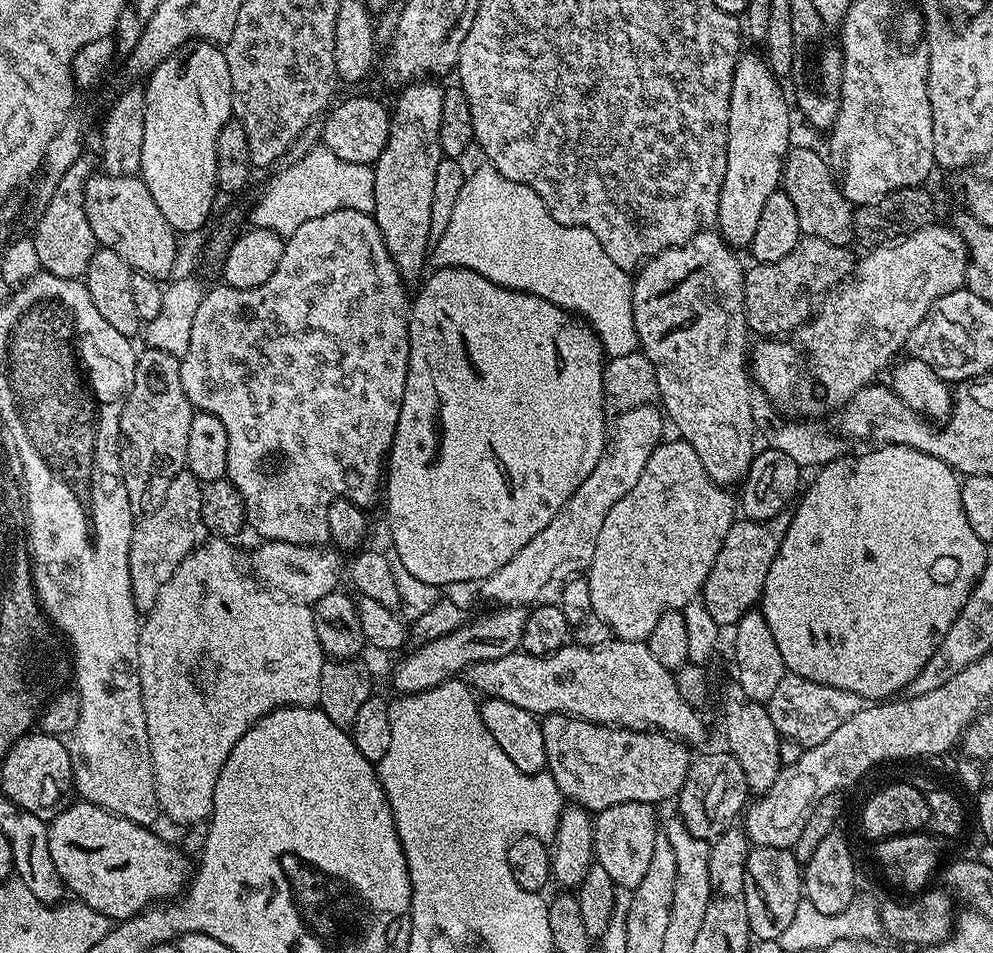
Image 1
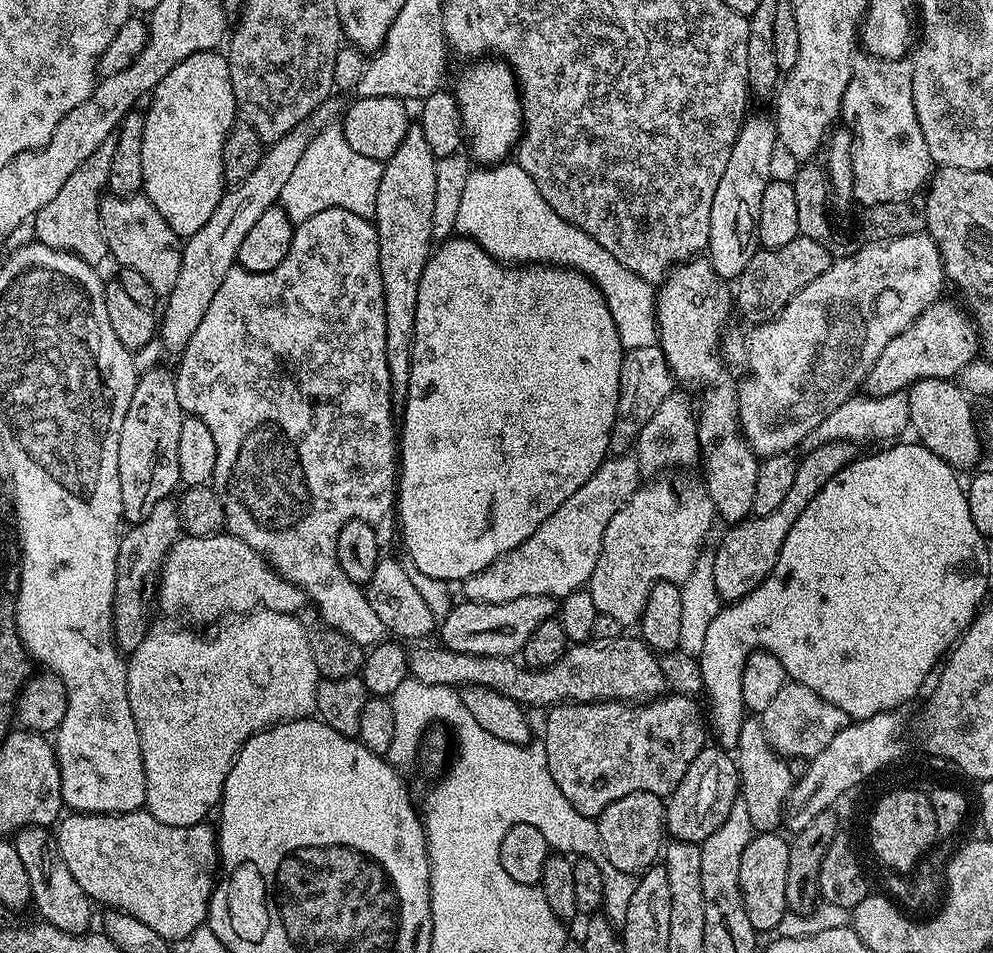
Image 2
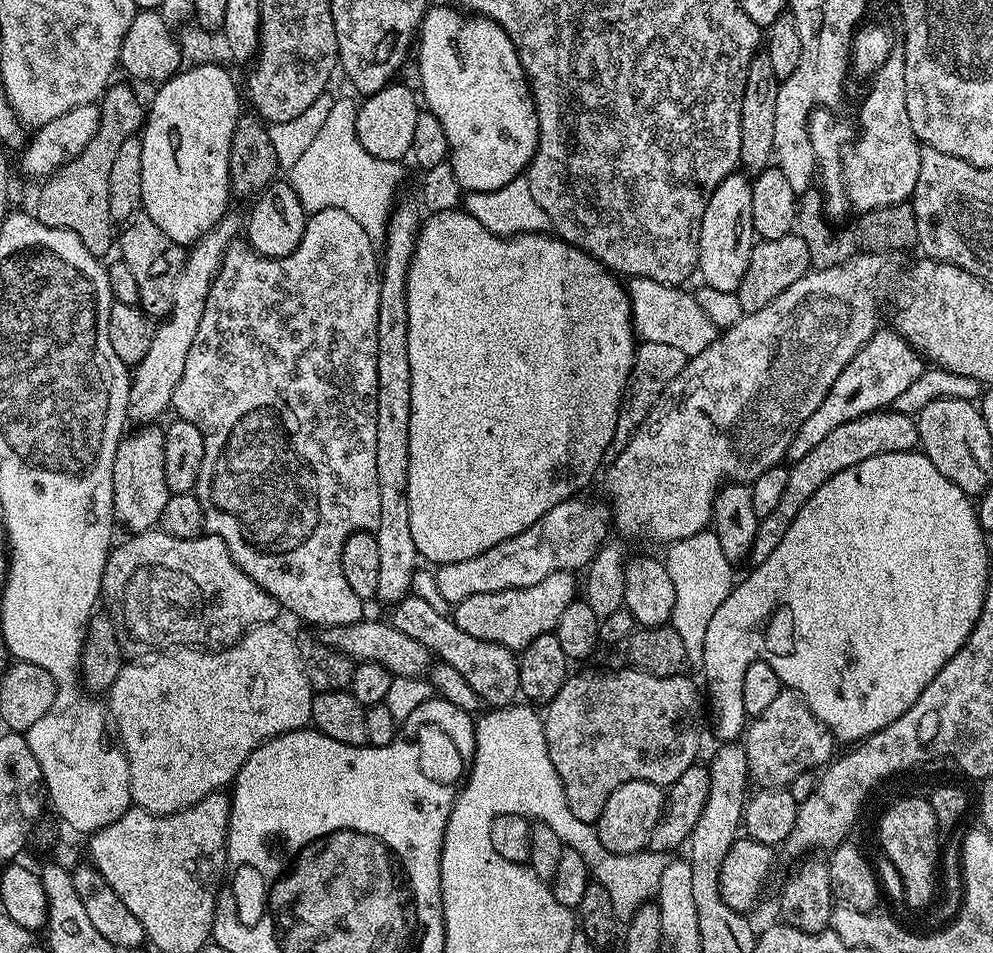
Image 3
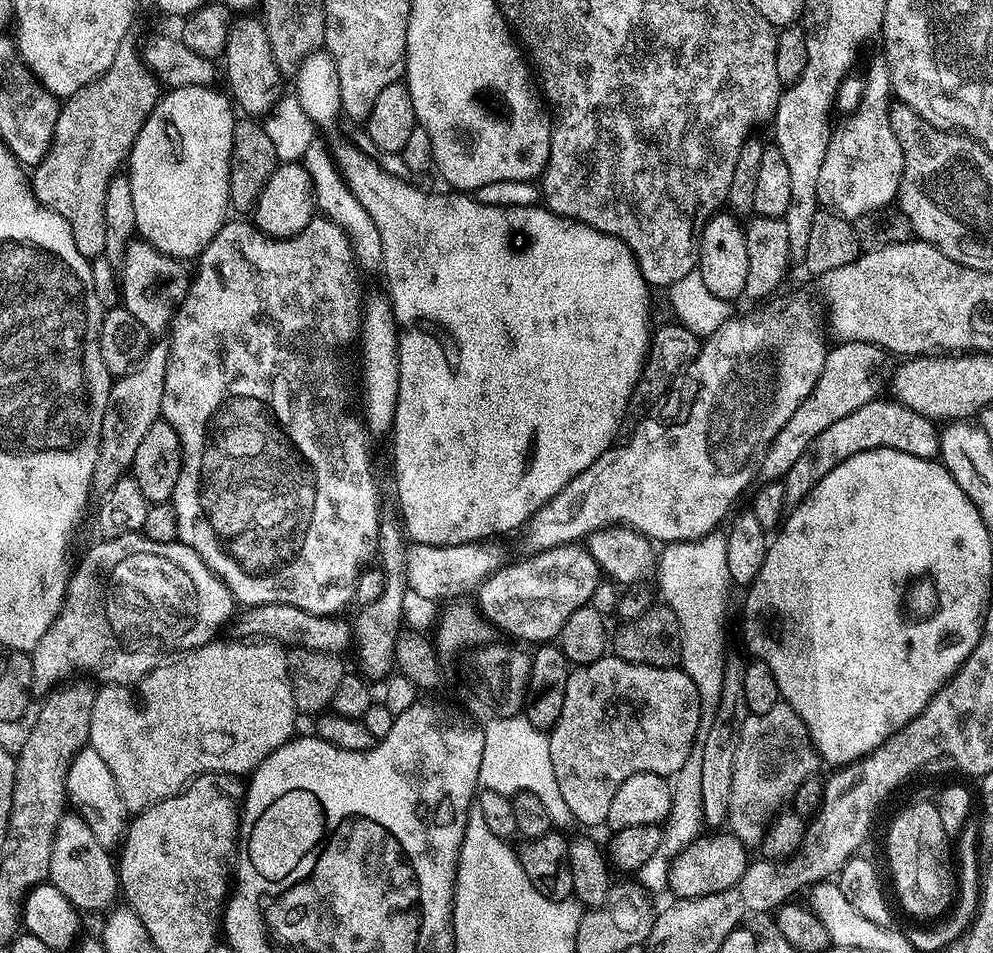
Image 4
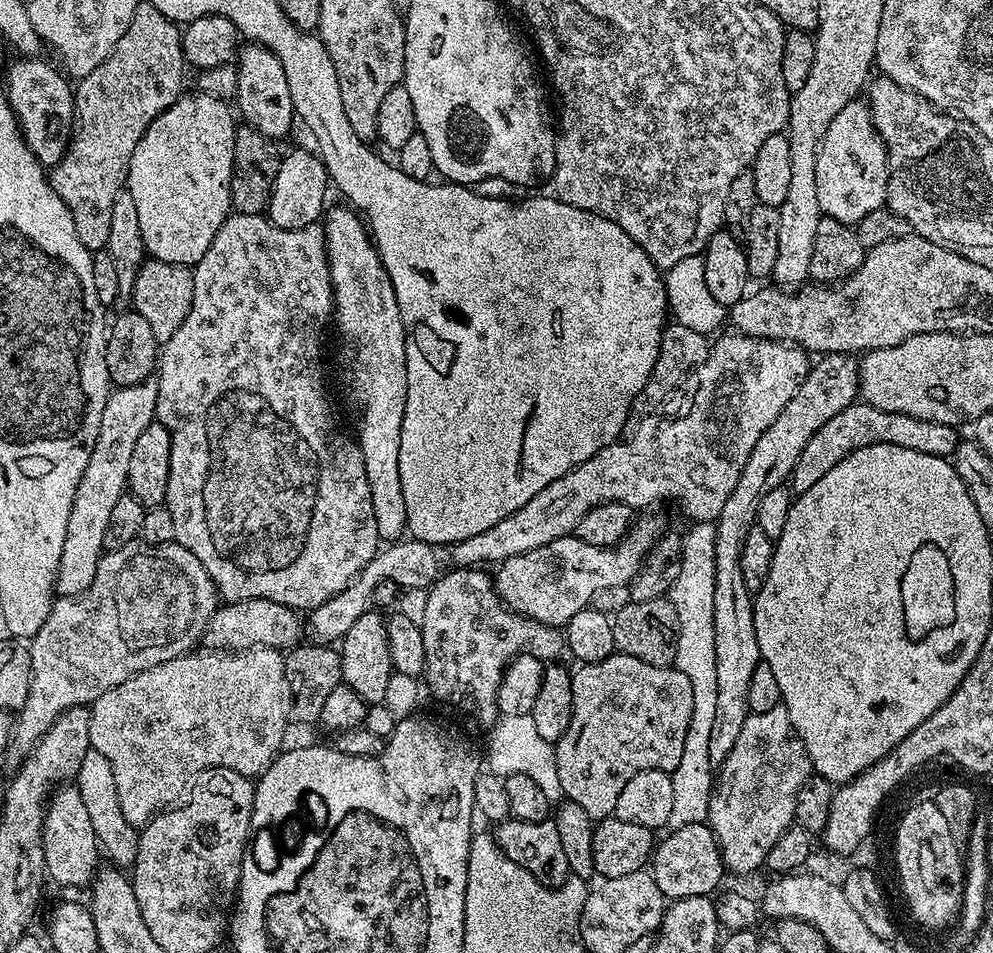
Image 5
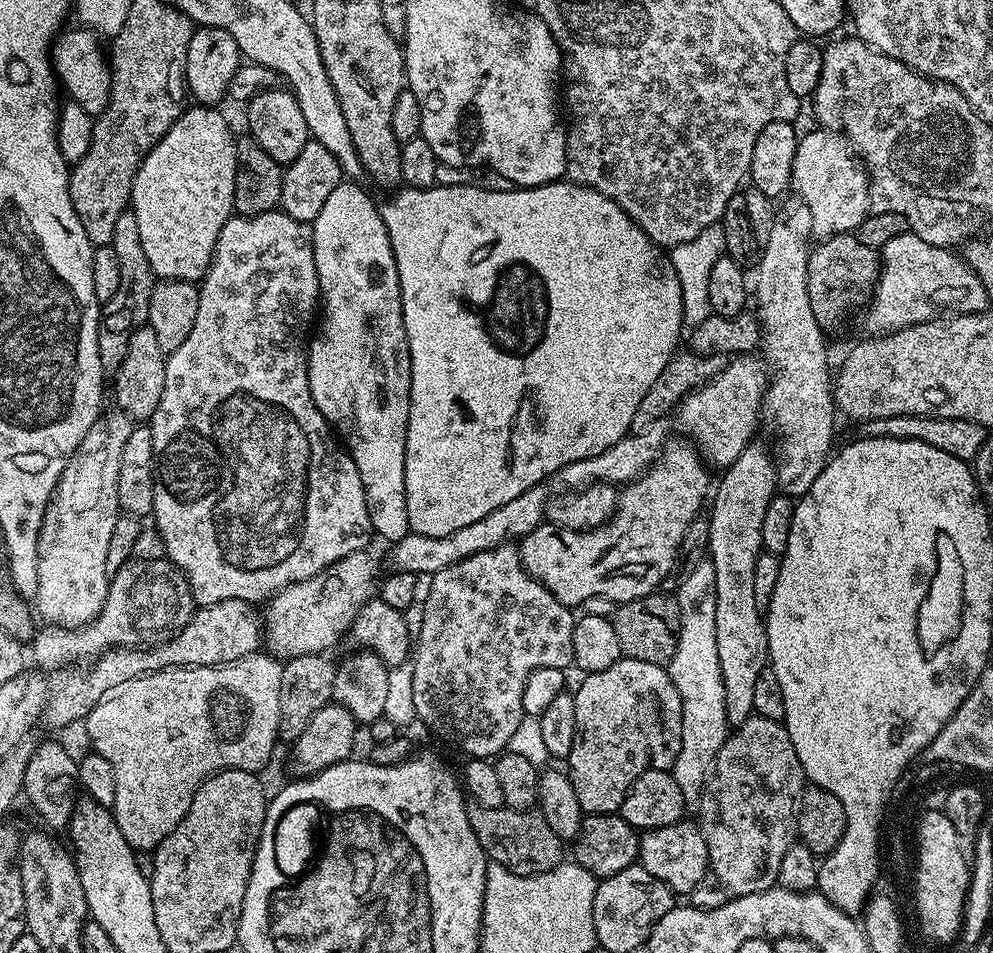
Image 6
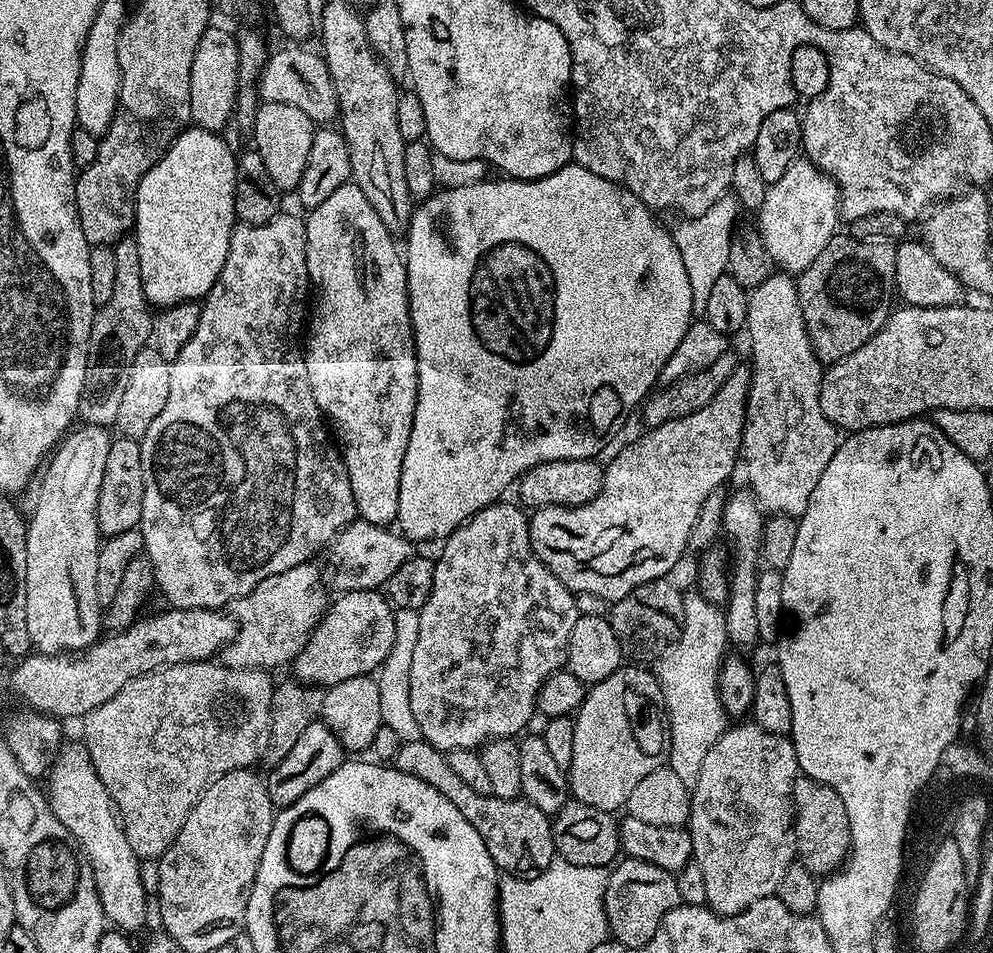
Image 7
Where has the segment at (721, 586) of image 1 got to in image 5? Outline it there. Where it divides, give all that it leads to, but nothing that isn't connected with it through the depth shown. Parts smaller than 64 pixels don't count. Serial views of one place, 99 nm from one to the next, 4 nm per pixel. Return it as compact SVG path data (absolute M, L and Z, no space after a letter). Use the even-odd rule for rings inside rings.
M857 402L846 406L842 414L834 414L826 426L819 428L806 442L802 454L798 454L798 462L794 466L790 477L790 487L793 493L799 494L810 490L818 478L826 474L826 470L834 470L842 458L846 458L854 450L862 450L866 446L889 444L890 446L906 446L906 450L918 450L918 454L934 454L952 458L956 455L956 448L962 443L957 429L951 424L930 422L922 418L914 418L910 414L898 414L890 410L878 410L874 406Z

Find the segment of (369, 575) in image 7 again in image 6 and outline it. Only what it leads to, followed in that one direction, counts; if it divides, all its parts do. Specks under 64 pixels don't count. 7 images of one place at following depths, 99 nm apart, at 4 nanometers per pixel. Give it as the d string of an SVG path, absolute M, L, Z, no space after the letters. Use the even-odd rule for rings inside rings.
M536 484L526 494L518 494L514 502L506 502L506 506L498 506L498 510L490 510L486 518L478 518L478 522L470 522L470 526L462 526L462 530L454 530L454 534L442 534L442 538L430 538L414 531L395 541L392 548L392 568L398 572L414 572L430 578L438 570L446 570L446 566L454 566L462 562L462 558L470 558L479 552L490 552L494 546L519 541L530 534L542 523L546 516L546 505L550 499L544 484Z

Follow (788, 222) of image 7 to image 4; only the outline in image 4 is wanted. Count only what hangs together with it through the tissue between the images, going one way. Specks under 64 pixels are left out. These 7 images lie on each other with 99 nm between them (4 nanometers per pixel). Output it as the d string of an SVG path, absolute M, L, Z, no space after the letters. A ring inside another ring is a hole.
M869 75L864 84L865 92L856 112L845 115L844 125L837 127L828 140L826 158L818 174L819 203L853 222L870 210L889 207L900 195L900 175L904 173L904 154L892 125L894 104L884 97L884 80Z

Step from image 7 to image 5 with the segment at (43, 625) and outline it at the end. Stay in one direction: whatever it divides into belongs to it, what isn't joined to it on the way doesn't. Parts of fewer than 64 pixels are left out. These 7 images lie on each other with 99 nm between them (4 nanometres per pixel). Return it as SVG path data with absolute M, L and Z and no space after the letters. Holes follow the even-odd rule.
M149 378L134 386L116 388L109 391L106 410L102 410L102 426L98 430L98 442L94 442L94 450L90 454L90 462L86 462L86 470L78 482L78 490L74 494L74 502L70 510L70 518L66 522L66 542L62 542L62 558L56 571L55 591L60 596L77 596L82 594L94 582L94 570L98 570L98 562L106 549L106 526L110 523L110 510L114 510L118 498L126 494L128 475L130 474L130 457L134 446L141 436L142 430L156 420L156 403L158 402L158 386L155 379Z

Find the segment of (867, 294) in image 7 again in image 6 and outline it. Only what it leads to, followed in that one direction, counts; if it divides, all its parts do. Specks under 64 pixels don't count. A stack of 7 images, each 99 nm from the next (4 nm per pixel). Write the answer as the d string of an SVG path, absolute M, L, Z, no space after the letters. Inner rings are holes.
M854 234L830 236L819 241L820 244L811 249L808 254L808 289L810 290L810 310L814 310L814 318L820 327L831 330L839 320L844 320L848 312L856 307L867 305L872 299L872 292L876 289L876 281L880 278L882 256L877 249L866 246Z

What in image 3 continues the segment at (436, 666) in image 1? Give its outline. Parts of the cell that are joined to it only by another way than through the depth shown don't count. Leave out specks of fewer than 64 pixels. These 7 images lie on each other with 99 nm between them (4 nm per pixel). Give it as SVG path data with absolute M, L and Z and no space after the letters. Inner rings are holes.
M555 572L535 586L511 588L494 594L474 594L451 609L450 619L466 634L486 642L500 643L511 650L522 650L547 632L555 632L558 618L578 596L578 580L571 572Z

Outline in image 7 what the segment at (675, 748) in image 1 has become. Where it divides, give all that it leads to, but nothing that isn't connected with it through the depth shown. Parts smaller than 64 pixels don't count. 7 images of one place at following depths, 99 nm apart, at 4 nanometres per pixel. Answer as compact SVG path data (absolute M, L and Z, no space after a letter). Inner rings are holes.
M621 666L618 670L614 670L614 674L610 674L610 678L602 678L602 682L591 685L587 689L584 700L581 706L574 713L572 725L574 726L574 758L570 758L570 766L566 770L568 777L568 786L571 795L575 799L580 800L586 806L594 806L603 812L619 813L627 805L628 799L632 791L638 787L638 782L642 782L642 778L646 778L646 774L651 774L652 771L665 767L668 763L668 725L666 723L665 713L662 711L662 704L657 697L660 695L660 683L656 680L655 671L646 669L644 666L632 666L636 668L628 668Z

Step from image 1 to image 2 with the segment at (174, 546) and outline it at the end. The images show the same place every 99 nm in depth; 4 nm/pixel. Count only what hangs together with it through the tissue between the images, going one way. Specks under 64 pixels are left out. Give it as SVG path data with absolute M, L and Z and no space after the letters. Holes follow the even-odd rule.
M172 498L158 502L158 506L150 510L148 517L142 522L131 525L121 535L114 578L114 602L112 603L112 631L121 653L132 653L148 635L150 631L148 578L151 574L153 577L157 569L163 565L168 551L177 540L181 539L181 536L180 510L177 501Z

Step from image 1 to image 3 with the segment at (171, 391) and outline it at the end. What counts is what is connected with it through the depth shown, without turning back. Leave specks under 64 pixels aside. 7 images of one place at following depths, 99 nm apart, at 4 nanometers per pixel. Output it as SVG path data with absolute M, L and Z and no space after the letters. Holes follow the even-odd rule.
M155 423L146 424L135 429L137 432L125 435L121 440L116 457L114 458L114 510L112 515L115 523L124 528L129 528L129 533L147 532L155 529L162 518L162 509L170 495L166 486L164 473L164 428Z

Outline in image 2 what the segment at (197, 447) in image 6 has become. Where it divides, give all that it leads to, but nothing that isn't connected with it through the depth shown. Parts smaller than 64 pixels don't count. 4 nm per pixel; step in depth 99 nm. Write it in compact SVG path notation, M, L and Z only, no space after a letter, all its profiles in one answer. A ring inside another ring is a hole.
M327 208L318 214L314 214L314 218L306 218L295 225L290 250L286 254L286 258L282 258L282 262L278 262L278 266L274 266L274 270L269 272L251 272L239 266L232 267L226 274L222 286L218 286L218 294L214 294L214 298L206 310L206 318L202 318L202 322L198 322L198 330L194 330L194 334L187 346L183 348L180 358L180 369L175 369L174 372L176 397L185 414L202 418L202 422L206 422L206 427L210 429L210 434L214 434L214 446L218 446L218 458L214 458L214 474L212 475L211 487L215 488L220 496L220 501L224 507L224 523L227 531L231 535L242 538L242 542L246 542L246 546L250 546L258 555L264 557L279 572L283 580L289 580L297 584L304 591L305 597L311 603L312 600L316 603L316 608L320 611L319 619L323 623L328 624L332 628L337 628L339 632L346 634L346 638L358 642L361 648L365 650L371 648L374 644L381 643L386 636L382 621L377 614L374 614L374 609L370 606L370 602L365 596L365 589L361 585L350 582L350 578L346 578L346 574L342 574L342 570L338 566L338 554L336 553L338 534L342 530L342 526L346 526L346 522L361 520L367 524L383 525L383 520L391 512L393 515L394 505L398 500L398 424L397 421L392 421L394 401L392 399L392 383L390 382L390 366L386 366L386 306L384 295L382 294L382 274L378 266L378 234L376 233L375 223L367 216L350 214L350 210Z

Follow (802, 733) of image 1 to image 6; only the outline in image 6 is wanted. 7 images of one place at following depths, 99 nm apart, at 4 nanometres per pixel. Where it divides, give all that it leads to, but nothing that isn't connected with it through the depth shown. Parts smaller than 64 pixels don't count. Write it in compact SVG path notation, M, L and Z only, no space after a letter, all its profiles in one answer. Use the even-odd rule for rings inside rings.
M755 714L749 716L745 724L739 725L724 741L722 747L718 750L716 761L712 763L712 774L708 778L708 783L704 785L704 792L700 796L698 811L698 823L702 834L706 838L706 850L708 851L708 866L711 875L717 884L721 884L732 896L745 896L746 894L754 894L761 892L767 888L777 887L778 870L782 866L782 858L786 858L786 850L790 850L790 846L797 839L796 831L796 810L800 799L800 793L805 787L806 777L802 762L798 762L798 754L794 750L794 742L790 742L790 734L787 727L779 720L771 720L770 718L762 718Z

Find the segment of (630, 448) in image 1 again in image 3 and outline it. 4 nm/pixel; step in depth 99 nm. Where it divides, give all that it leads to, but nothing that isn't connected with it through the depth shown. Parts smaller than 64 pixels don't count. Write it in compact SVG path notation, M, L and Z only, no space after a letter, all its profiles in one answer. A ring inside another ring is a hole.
M584 498L563 500L554 506L554 510L542 514L534 526L522 530L522 534L514 534L514 538L490 546L490 550L468 558L466 562L439 565L434 572L439 599L444 599L448 606L455 606L474 594L494 594L511 588L535 586L555 572L575 573L576 568L587 569L588 563L609 539L610 516L594 501L580 499Z

